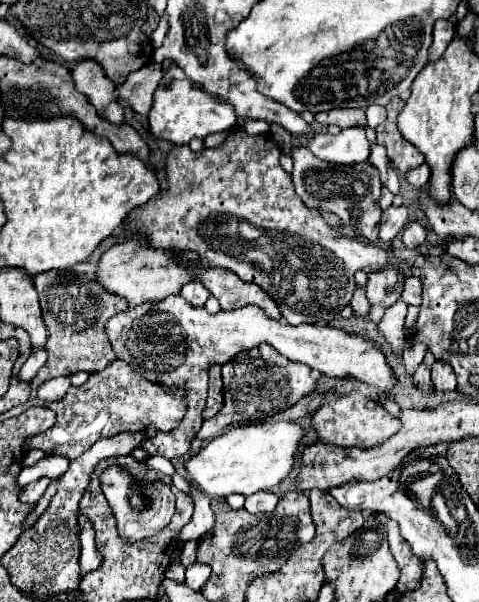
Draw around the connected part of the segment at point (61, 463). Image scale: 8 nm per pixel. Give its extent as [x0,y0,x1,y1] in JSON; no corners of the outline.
[16,456,68,488]

